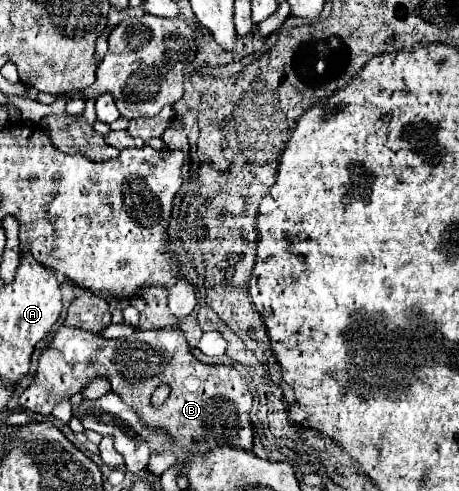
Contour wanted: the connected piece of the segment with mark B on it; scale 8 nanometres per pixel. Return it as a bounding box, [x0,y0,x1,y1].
[20,327,254,475]

